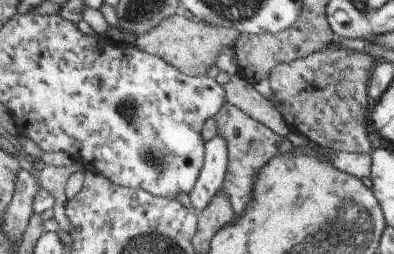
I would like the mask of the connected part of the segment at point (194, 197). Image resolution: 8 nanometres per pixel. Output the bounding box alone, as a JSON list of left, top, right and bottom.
[189,134,230,213]

